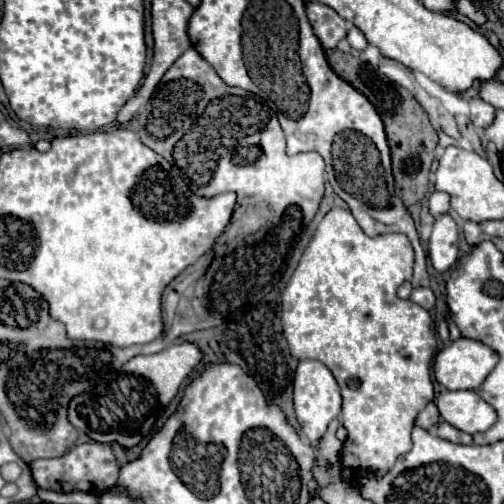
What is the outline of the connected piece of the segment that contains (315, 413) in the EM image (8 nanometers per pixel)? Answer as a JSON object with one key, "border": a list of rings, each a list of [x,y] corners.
{"border":[[[318,360],[298,362],[296,374],[294,374],[294,410],[296,410],[298,424],[312,446],[316,446],[318,440],[324,436],[328,422],[340,414],[340,408],[342,408],[342,396],[332,372]]]}

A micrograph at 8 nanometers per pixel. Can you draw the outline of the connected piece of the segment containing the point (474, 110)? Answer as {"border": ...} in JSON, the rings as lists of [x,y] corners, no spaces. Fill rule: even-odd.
{"border":[[[472,98],[470,100],[470,120],[472,124],[482,132],[486,130],[490,124],[492,124],[492,118],[494,118],[494,108],[490,104],[486,104],[484,100],[480,98]]]}

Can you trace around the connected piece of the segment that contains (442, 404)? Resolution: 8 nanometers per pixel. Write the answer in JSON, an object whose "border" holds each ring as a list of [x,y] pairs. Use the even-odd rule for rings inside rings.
{"border":[[[446,390],[440,396],[436,396],[434,404],[438,406],[440,416],[448,424],[468,434],[488,430],[498,418],[496,410],[472,390]]]}

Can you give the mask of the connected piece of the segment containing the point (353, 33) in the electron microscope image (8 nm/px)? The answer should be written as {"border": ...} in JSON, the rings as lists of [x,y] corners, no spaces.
{"border":[[[350,26],[350,30],[348,30],[346,38],[348,38],[350,46],[352,46],[352,48],[356,48],[356,50],[364,50],[364,48],[368,46],[368,40],[364,38],[364,34],[362,34],[356,26]]]}

